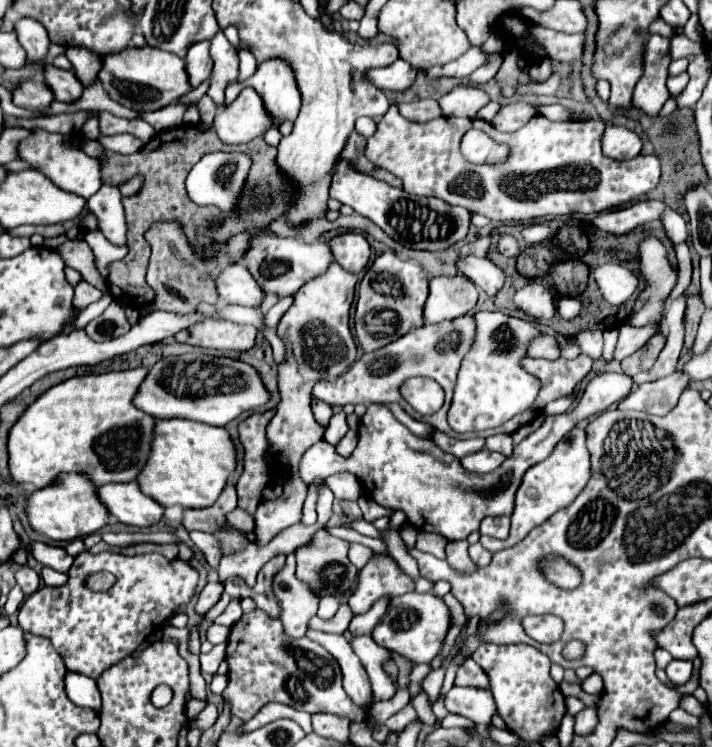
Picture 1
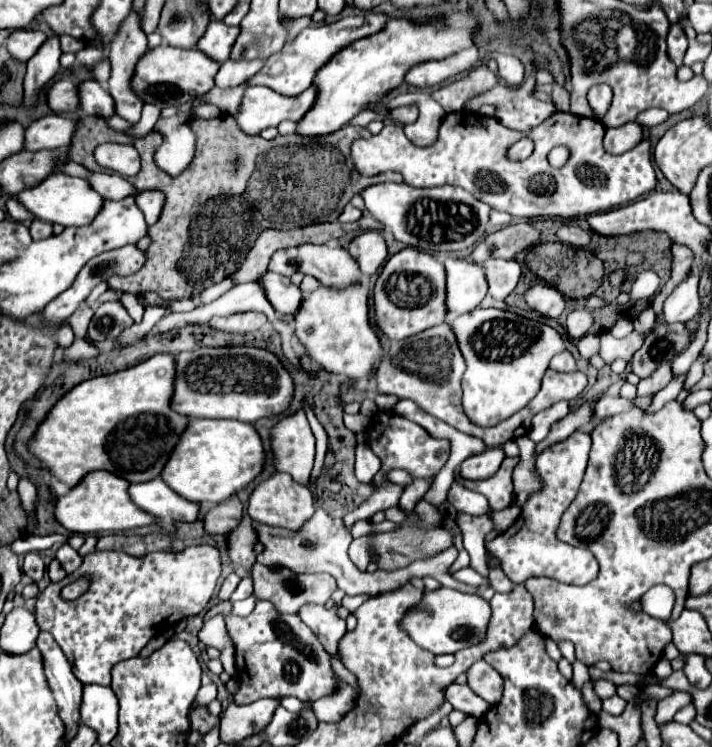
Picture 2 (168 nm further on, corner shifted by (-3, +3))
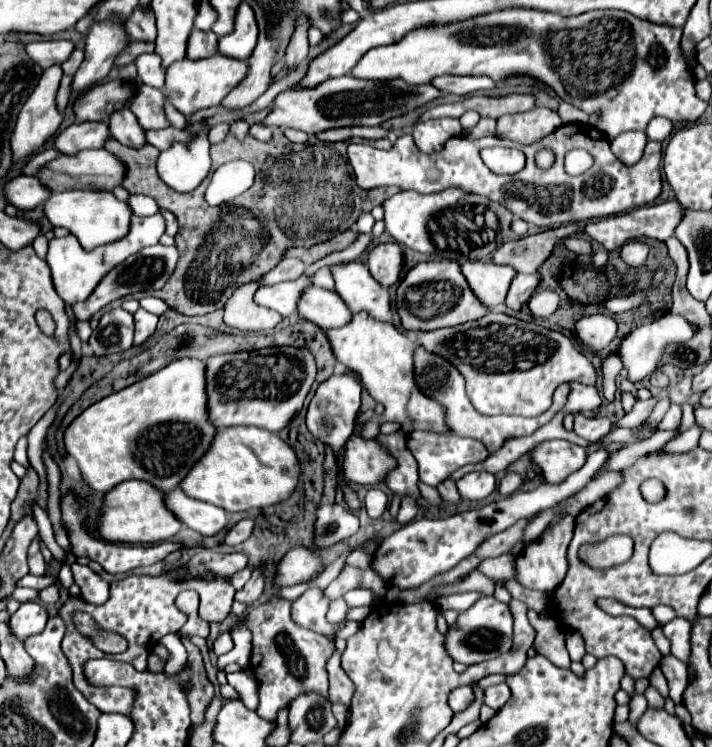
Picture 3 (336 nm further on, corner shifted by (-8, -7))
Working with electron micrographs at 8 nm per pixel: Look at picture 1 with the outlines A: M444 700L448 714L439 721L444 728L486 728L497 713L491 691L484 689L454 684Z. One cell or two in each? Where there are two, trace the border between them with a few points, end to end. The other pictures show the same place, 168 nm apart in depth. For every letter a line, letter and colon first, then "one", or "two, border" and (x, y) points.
A: two, border (448, 712), (460, 714), (473, 725)

